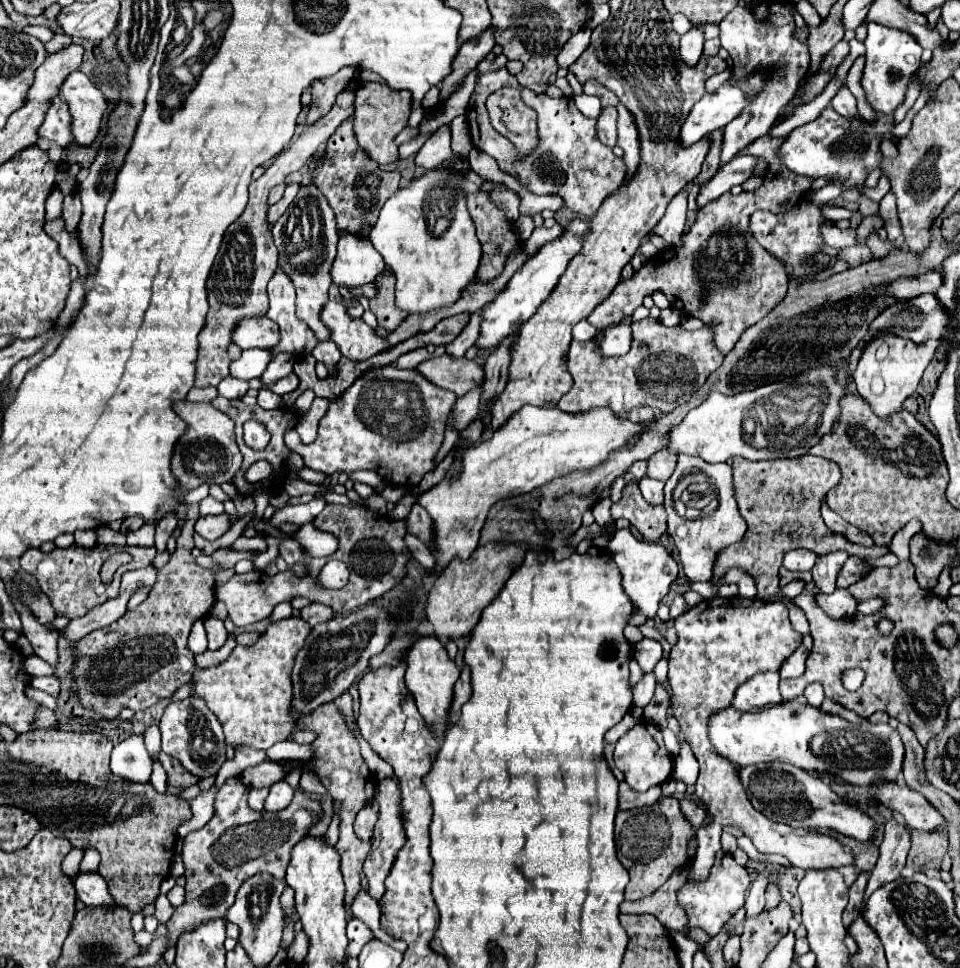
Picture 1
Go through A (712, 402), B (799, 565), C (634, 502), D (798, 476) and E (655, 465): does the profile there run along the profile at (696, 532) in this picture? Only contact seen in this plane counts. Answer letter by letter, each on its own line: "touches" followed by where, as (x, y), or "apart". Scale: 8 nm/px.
A: touches (701, 458)
B: apart
C: touches (666, 519)
D: touches (740, 515)
E: touches (674, 468)

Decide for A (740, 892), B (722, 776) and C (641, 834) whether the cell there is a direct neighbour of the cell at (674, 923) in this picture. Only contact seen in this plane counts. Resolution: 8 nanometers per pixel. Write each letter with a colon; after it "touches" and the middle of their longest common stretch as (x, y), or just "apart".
A: touches (681, 905)
B: touches (695, 856)
C: touches (668, 876)

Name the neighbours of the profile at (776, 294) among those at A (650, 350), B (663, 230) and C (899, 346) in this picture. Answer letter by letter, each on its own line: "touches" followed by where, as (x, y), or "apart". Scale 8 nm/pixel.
A: touches (713, 340)
B: touches (681, 241)
C: apart

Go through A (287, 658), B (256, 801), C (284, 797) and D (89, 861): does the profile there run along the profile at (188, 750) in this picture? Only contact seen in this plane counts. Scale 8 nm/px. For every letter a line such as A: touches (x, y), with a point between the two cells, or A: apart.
A: touches (213, 714)
B: apart
C: apart
D: apart

